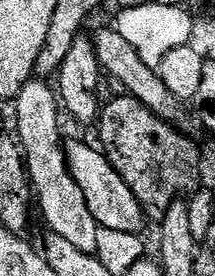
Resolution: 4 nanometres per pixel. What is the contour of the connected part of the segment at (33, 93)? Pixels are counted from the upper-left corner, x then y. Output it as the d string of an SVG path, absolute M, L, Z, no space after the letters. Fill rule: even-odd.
M31 80L27 82L26 87L23 88L21 94L19 94L16 99L16 105L18 105L18 130L16 126L16 138L24 151L24 161L30 176L30 184L33 193L36 195L37 209L38 206L42 209L42 218L48 225L50 225L49 229L53 231L53 233L64 236L64 240L68 240L68 244L73 244L76 248L80 248L80 252L96 255L96 236L98 235L100 227L97 220L92 216L92 212L88 212L88 204L84 201L84 192L80 192L80 188L76 184L76 180L70 171L70 166L66 162L66 147L64 145L64 137L62 138L62 126L58 123L58 114L60 115L60 102L56 97L55 91L52 89L51 83L46 80Z

